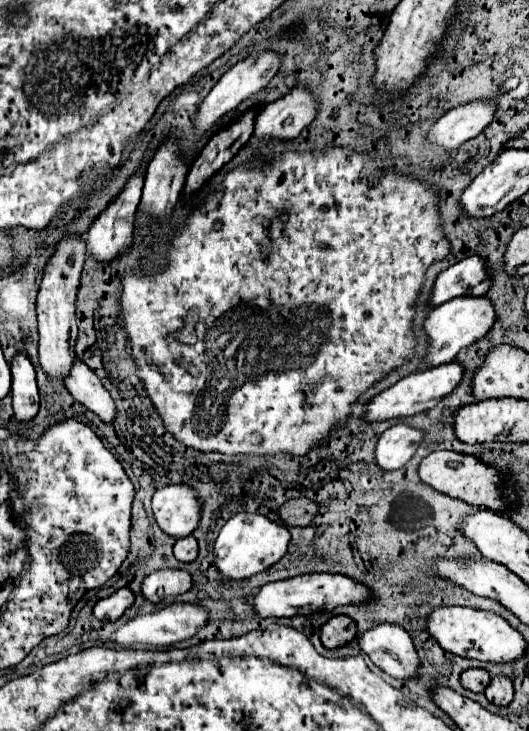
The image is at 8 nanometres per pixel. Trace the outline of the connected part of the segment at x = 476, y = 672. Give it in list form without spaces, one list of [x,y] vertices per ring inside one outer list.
[[[469,668],[469,670],[465,670],[465,672],[461,674],[461,684],[463,684],[463,688],[467,688],[467,690],[471,690],[471,692],[483,692],[483,690],[487,688],[489,680],[491,680],[491,676],[489,676],[489,672],[483,670],[483,668]]]

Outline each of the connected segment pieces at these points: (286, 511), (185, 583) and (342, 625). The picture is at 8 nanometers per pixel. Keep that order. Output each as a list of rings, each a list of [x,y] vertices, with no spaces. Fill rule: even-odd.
[[[293,498],[287,500],[277,514],[285,526],[307,526],[317,514],[317,504],[309,498]]]
[[[155,570],[141,582],[143,598],[151,604],[159,604],[169,596],[181,596],[193,586],[189,572],[185,570]]]
[[[337,614],[333,618],[329,618],[321,628],[319,628],[319,638],[323,642],[325,648],[335,648],[341,644],[347,644],[349,640],[353,640],[357,634],[357,626],[355,622],[351,624],[351,618]],[[353,628],[353,634],[351,634]]]

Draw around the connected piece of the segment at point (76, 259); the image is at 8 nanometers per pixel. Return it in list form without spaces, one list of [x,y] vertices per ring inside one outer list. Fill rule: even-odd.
[[[71,236],[63,238],[57,252],[45,268],[45,276],[37,294],[37,316],[39,316],[39,360],[41,368],[49,378],[65,380],[75,364],[75,340],[77,340],[77,320],[75,320],[75,296],[79,286],[81,268],[85,262],[83,238]]]

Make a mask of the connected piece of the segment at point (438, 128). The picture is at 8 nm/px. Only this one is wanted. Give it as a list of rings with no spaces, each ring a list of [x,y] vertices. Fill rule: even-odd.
[[[487,100],[471,102],[449,110],[425,134],[425,142],[443,150],[457,150],[467,140],[475,138],[493,118],[495,106]]]

